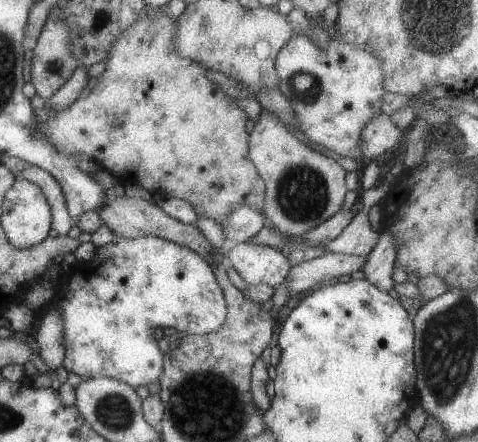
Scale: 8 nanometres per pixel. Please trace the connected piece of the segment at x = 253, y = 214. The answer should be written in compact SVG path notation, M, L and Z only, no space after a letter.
M234 206L226 218L219 223L224 239L245 242L264 226L264 217L249 206Z

